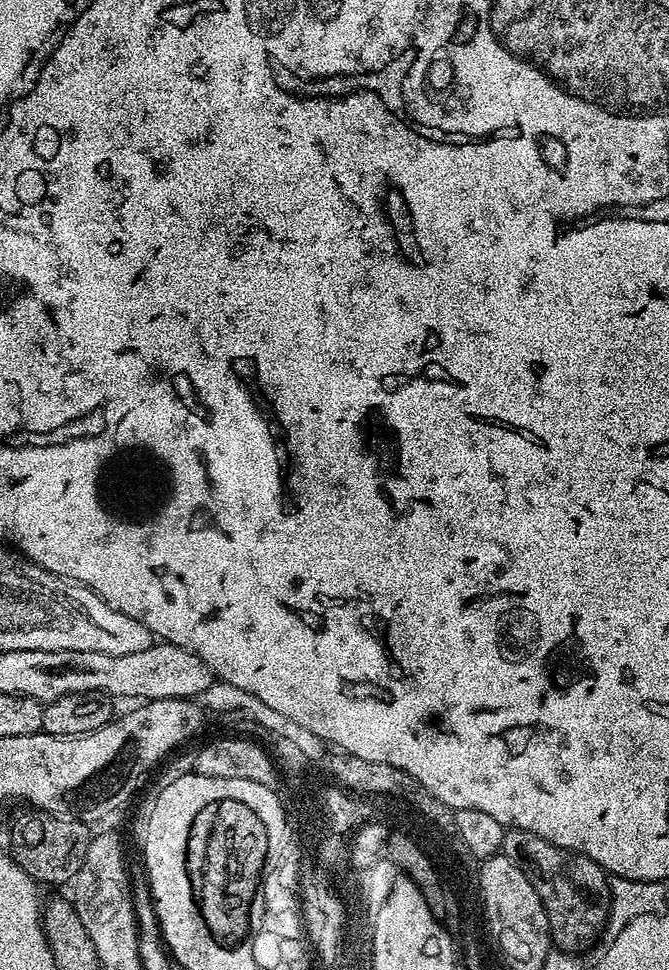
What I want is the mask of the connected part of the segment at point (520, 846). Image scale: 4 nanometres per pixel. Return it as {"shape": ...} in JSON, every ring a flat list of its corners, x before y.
{"shape":[[521,828,505,831,502,854,510,862,514,862,514,866,518,866,522,874,530,878,538,898,542,898,546,918,558,944,563,944,566,948,578,948,586,942,597,939,598,934,604,931,608,912,612,909,612,885,609,873,597,866,590,857,554,846,546,842,546,838,538,838,538,834,523,832]]}

